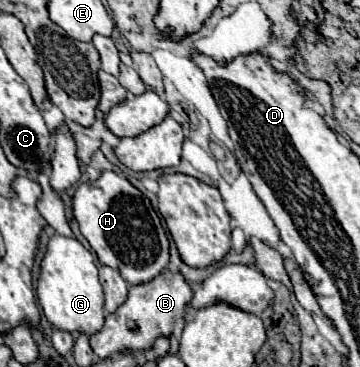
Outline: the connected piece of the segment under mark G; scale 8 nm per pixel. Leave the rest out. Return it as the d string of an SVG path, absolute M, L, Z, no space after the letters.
M53 234L47 242L37 280L37 298L47 320L67 332L93 334L103 328L103 288L93 254L77 240Z

